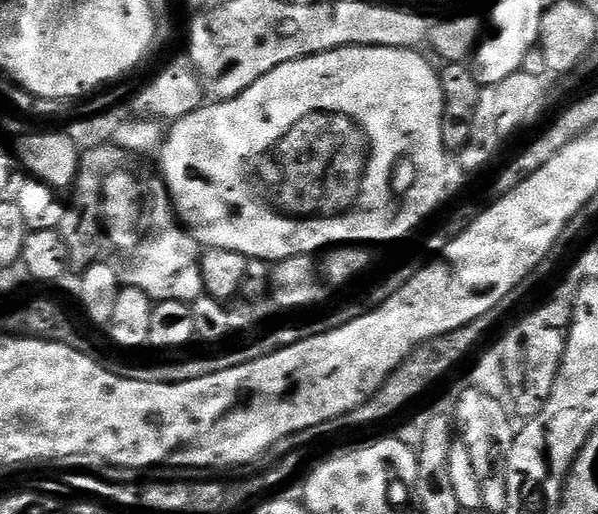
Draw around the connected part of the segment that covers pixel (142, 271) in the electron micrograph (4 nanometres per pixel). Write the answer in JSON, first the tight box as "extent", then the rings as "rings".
{"extent":[125,206,205,304],"rings":[[[174,206],[159,207],[151,215],[151,236],[144,238],[134,252],[135,264],[125,271],[128,284],[145,293],[155,303],[181,301],[192,304],[205,294],[201,277],[201,244],[179,222]]]}

